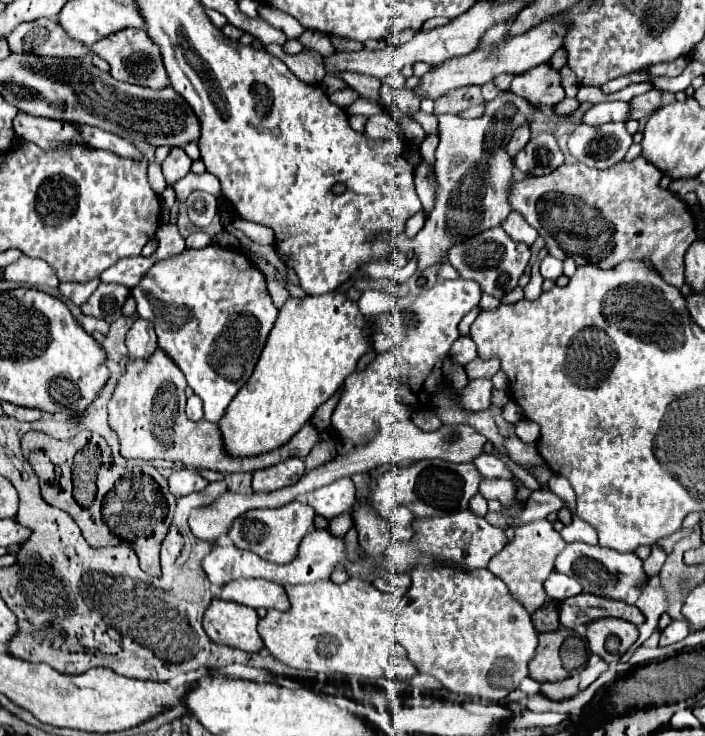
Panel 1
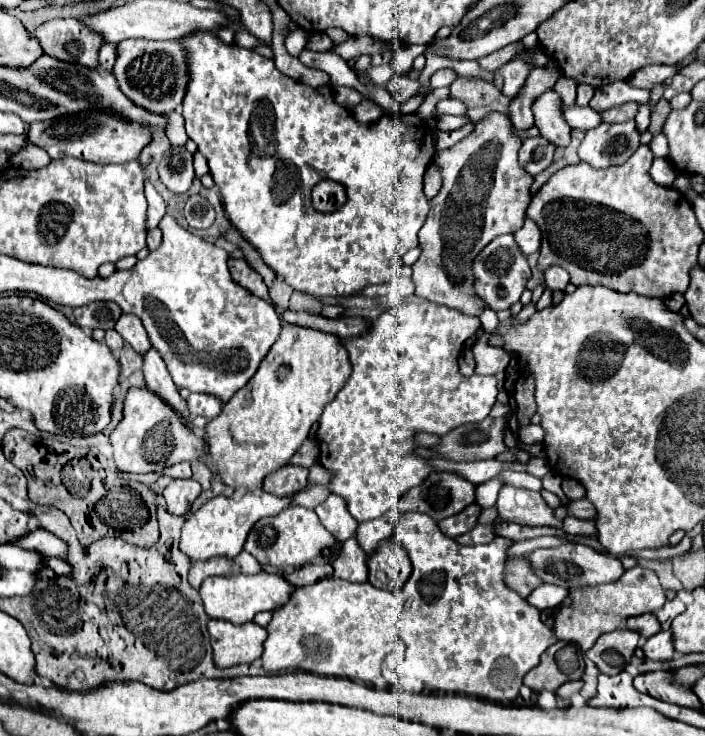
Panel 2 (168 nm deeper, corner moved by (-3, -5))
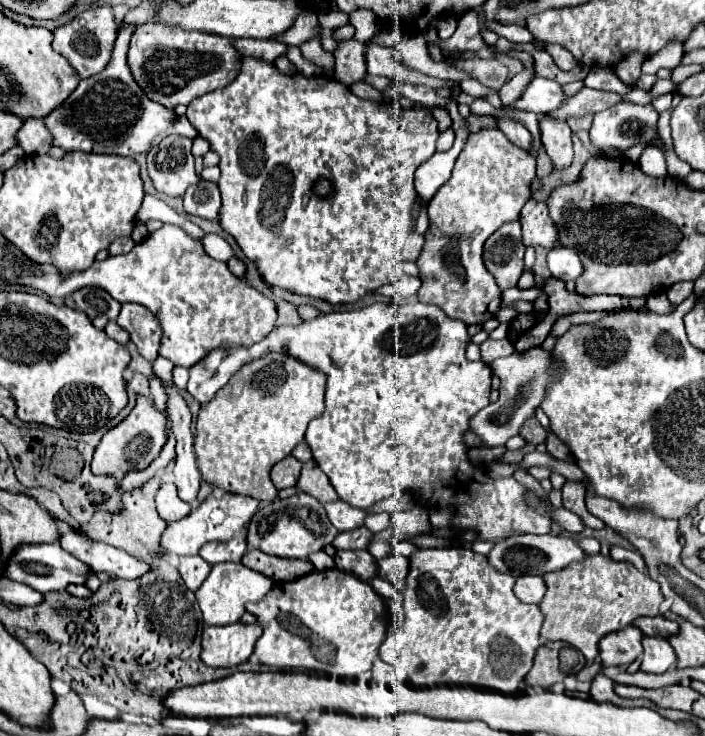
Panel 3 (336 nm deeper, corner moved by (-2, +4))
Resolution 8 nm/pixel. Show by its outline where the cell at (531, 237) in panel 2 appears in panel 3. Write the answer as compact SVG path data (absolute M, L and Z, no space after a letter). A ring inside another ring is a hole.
M531 198L519 216L523 226L523 244L525 246L545 246L547 250L559 244L559 234L555 230L555 222L551 222L549 210L543 202Z

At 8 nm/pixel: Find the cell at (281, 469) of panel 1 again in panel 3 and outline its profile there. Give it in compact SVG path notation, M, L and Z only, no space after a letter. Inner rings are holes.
M287 456L285 460L277 462L273 466L273 470L271 470L271 480L273 480L275 488L277 490L281 490L281 488L293 488L297 484L297 480L299 480L301 466L303 464L297 458L293 458L293 456Z

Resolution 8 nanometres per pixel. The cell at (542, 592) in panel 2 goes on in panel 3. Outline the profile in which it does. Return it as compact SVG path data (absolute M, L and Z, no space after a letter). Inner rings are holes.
M519 576L515 580L515 596L525 604L539 604L545 594L545 582L541 576Z

